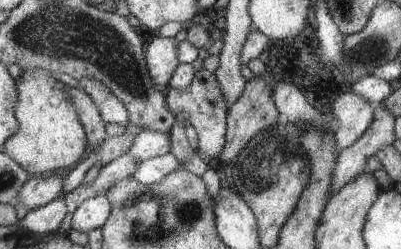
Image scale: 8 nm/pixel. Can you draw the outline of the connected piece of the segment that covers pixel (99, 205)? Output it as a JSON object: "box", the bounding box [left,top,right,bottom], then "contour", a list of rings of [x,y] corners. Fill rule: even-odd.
{"box":[73,194,112,233],"contour":[[[100,194],[81,203],[73,213],[73,229],[88,233],[103,228],[112,213],[110,198]]]}

